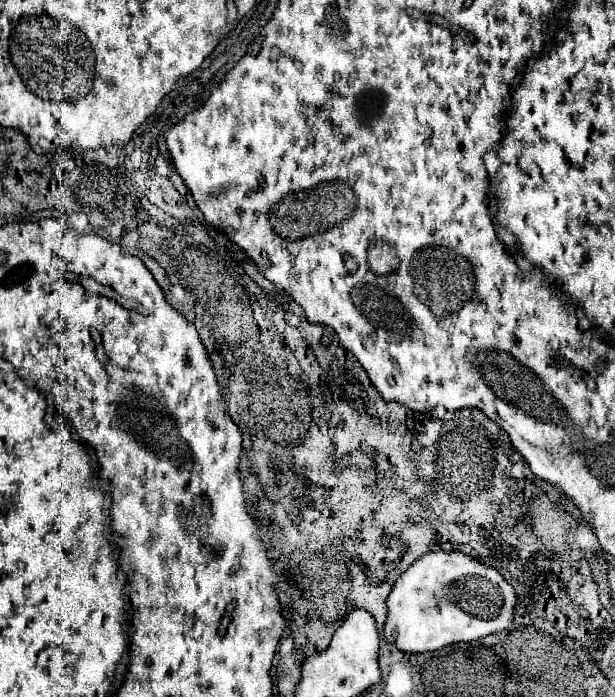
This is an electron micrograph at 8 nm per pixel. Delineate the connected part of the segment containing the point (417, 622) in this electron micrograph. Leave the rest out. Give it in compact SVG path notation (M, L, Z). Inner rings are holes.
M431 551L419 557L393 585L393 591L387 597L387 621L385 621L385 637L401 651L409 653L425 653L437 651L451 643L469 643L481 639L491 633L501 633L509 629L515 621L515 607L519 605L519 595L511 583L503 579L503 575L483 561L469 557L459 551Z

